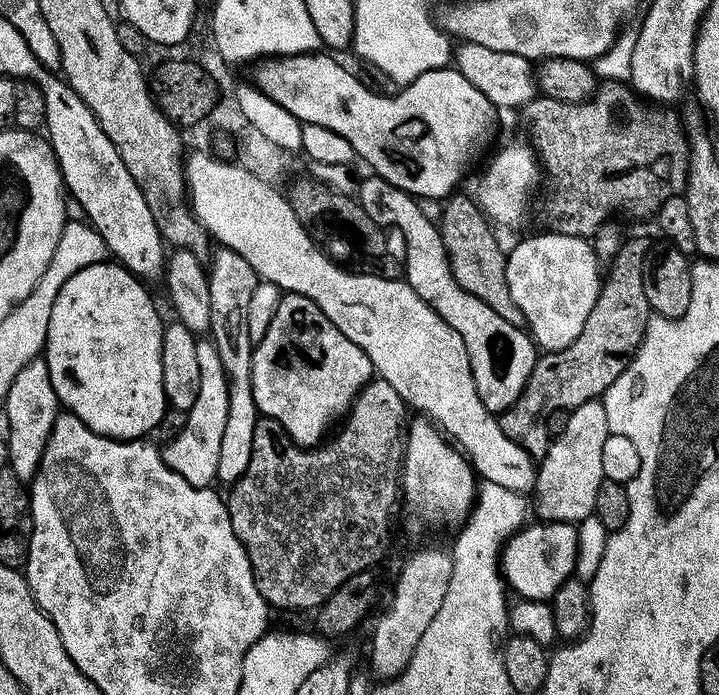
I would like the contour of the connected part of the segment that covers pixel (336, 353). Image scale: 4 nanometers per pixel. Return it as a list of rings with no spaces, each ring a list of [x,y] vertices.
[[[302,294],[281,295],[278,311],[262,342],[252,349],[256,408],[261,417],[278,421],[301,448],[319,445],[329,435],[328,427],[347,413],[356,395],[373,376],[374,369],[365,352],[354,346],[354,342],[322,314],[320,307]]]

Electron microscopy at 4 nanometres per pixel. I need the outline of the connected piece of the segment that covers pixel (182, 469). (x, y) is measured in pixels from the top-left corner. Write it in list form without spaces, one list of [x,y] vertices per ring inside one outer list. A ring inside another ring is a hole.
[[[200,338],[196,342],[198,370],[202,370],[202,382],[198,382],[198,399],[188,414],[185,428],[172,441],[165,443],[162,455],[166,466],[174,470],[190,486],[207,488],[216,480],[218,470],[218,449],[222,447],[222,432],[226,430],[226,412],[228,410],[228,376],[218,358],[218,350],[211,339]]]

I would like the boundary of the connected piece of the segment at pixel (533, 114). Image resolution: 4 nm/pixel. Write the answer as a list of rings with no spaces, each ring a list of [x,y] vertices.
[[[601,83],[594,97],[581,104],[558,101],[540,94],[524,105],[522,115],[526,123],[532,124],[530,143],[543,171],[552,175],[548,220],[552,223],[553,233],[595,237],[596,231],[609,223],[619,208],[629,208],[648,218],[655,217],[666,198],[683,193],[688,186],[688,134],[681,117],[677,113],[675,116],[672,110],[645,106],[627,83]]]

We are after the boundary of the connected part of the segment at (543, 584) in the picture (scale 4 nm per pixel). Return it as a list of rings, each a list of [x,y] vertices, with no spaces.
[[[535,522],[520,529],[502,553],[502,576],[507,587],[526,600],[551,601],[553,594],[573,579],[579,554],[579,534],[572,522]]]

